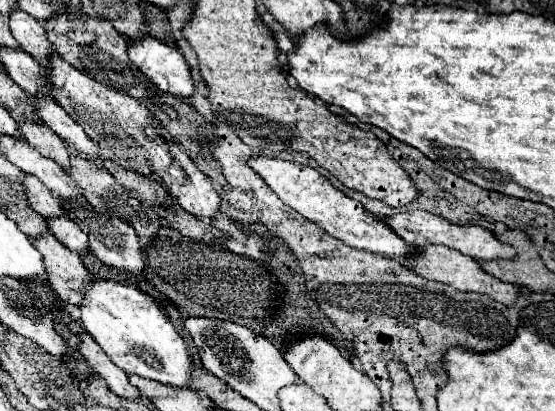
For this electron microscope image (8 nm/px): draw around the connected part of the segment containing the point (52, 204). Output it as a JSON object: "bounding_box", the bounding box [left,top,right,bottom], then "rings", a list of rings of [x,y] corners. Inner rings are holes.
{"bounding_box":[22,175,64,217],"rings":[[[24,175],[22,187],[24,187],[24,193],[26,193],[28,205],[36,213],[40,213],[42,217],[60,217],[60,215],[64,215],[62,207],[58,205],[58,199],[52,197],[50,189],[46,189],[46,185],[42,185],[34,175]]]}

